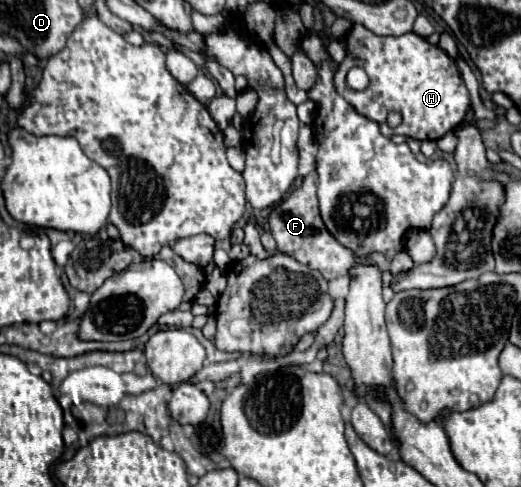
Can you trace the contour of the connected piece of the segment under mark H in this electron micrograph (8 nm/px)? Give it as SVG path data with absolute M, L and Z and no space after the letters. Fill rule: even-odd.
M352 25L352 33L348 33L346 43L350 55L340 63L334 77L336 91L358 113L378 121L386 137L406 135L418 141L438 141L462 123L470 107L470 95L454 59L450 59L440 47L430 45L416 33L406 33L400 37L378 37L362 25ZM356 63L362 65L370 77L370 85L364 91L354 91L346 85L346 73ZM394 111L402 115L402 123L398 127L388 127L386 115Z

